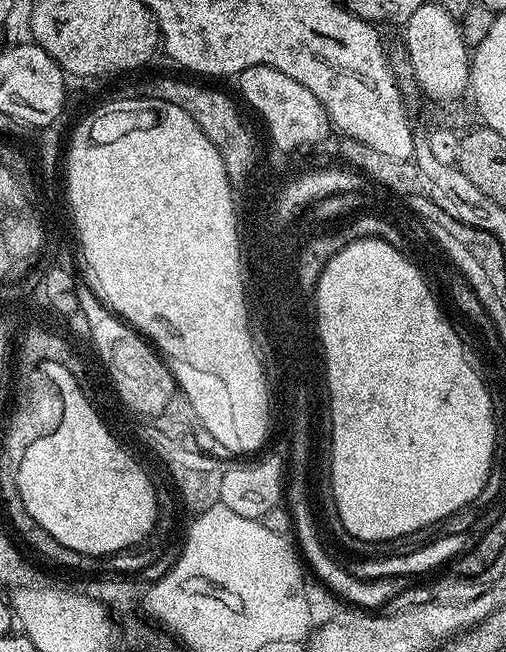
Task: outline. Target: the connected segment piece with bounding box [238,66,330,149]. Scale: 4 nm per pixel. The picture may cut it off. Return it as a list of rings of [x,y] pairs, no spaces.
[[[250,66],[238,77],[239,94],[242,100],[260,108],[264,116],[268,116],[269,124],[275,133],[276,140],[283,145],[295,145],[303,149],[305,144],[316,144],[324,140],[330,133],[330,121],[322,102],[302,82],[294,82],[294,78],[286,78],[282,70],[274,70],[270,66]]]

